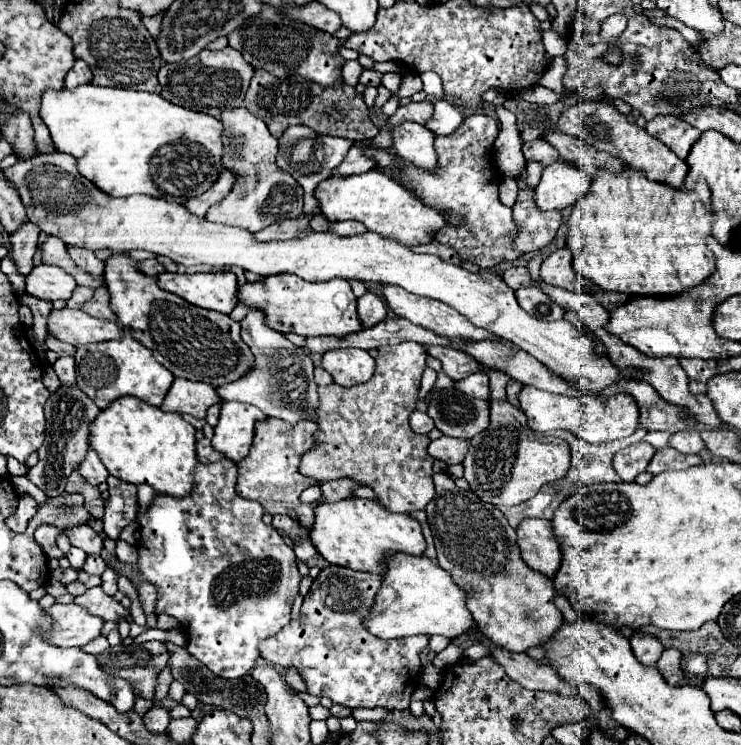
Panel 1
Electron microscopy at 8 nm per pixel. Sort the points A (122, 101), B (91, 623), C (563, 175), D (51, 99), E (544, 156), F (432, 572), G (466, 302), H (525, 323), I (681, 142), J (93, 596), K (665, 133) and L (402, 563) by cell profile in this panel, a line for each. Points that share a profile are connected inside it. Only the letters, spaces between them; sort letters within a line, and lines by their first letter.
A D
B
C
E
F L
G H
I K
J

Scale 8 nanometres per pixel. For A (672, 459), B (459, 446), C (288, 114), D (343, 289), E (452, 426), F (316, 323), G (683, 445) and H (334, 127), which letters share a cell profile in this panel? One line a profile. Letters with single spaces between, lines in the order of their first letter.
A
B
C H
D F
E
G

